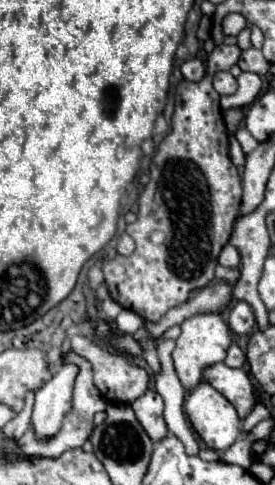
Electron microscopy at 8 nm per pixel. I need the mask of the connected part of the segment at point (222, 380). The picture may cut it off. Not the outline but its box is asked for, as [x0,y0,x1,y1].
[204,362,256,420]

